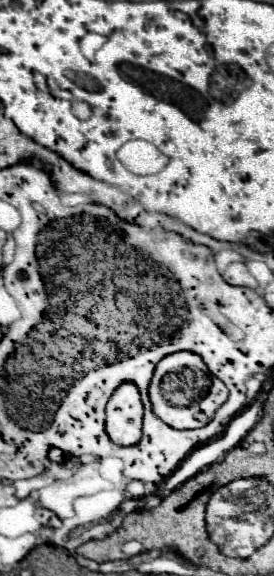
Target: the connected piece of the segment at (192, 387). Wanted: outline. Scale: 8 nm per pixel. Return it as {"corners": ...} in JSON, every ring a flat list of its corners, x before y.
{"corners":[[188,351,168,355,156,365,148,393,154,415,174,429,198,429,208,425,216,409,228,399,226,385,208,371,206,363,202,363,198,355]]}

